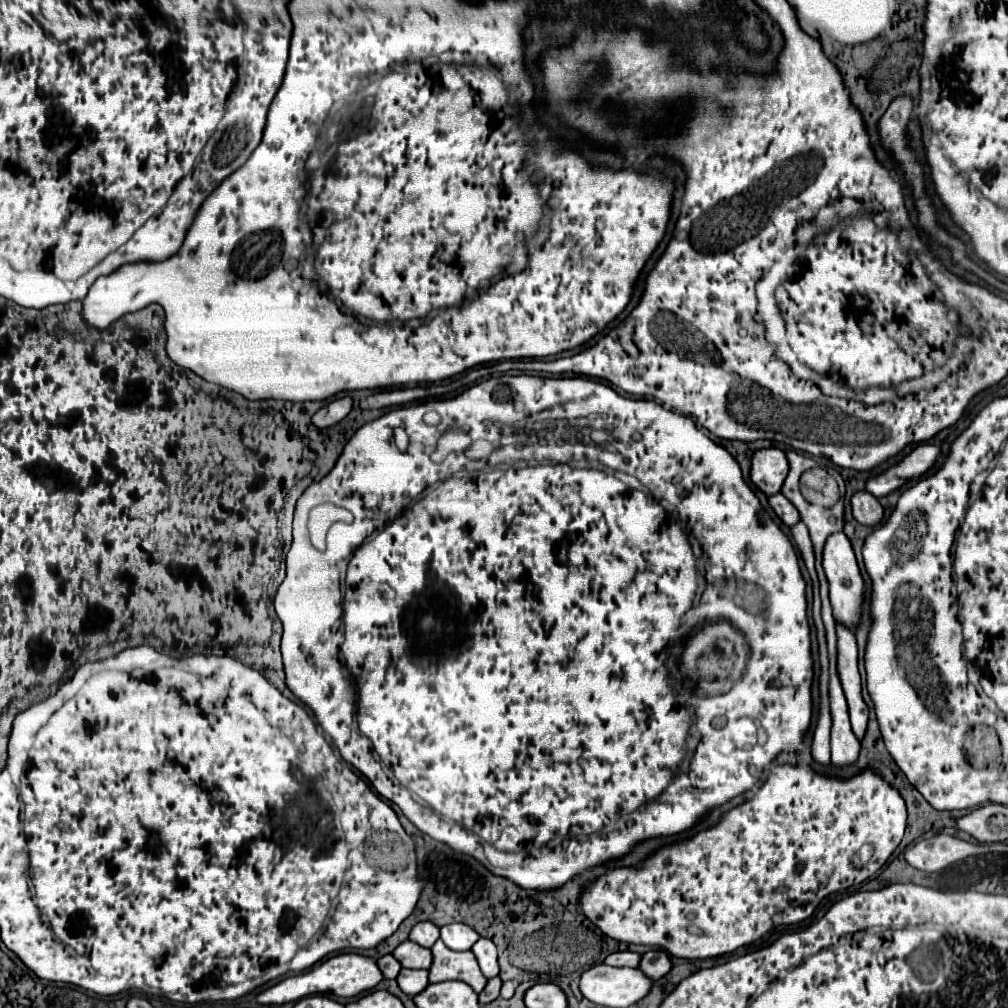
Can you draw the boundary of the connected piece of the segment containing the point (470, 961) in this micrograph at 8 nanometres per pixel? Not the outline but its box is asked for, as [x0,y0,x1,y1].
[429,940,487,994]

